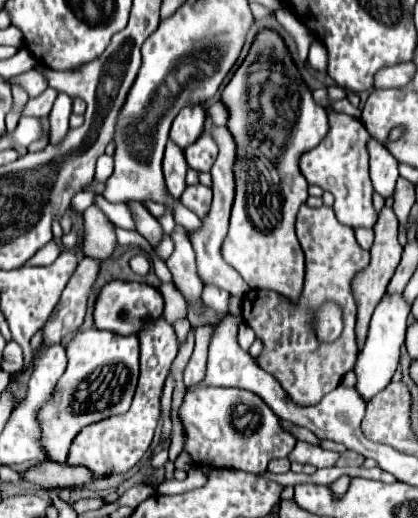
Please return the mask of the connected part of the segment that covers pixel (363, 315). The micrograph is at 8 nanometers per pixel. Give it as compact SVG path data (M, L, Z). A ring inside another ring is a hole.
M383 208L381 214L379 214L379 220L375 224L375 242L373 242L373 248L371 248L371 260L367 264L367 268L363 268L361 272L355 274L353 282L351 282L351 292L353 292L353 298L357 302L357 326L355 326L355 332L357 332L357 348L361 350L363 344L365 344L365 338L367 338L367 330L369 330L369 320L371 320L371 314L375 310L375 306L379 304L379 298L385 294L387 290L387 284L401 260L401 244L397 242L397 216L393 212L393 208Z

